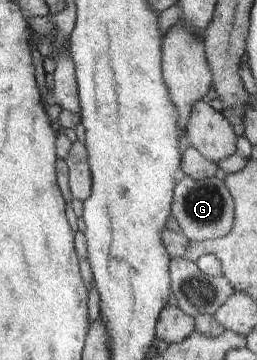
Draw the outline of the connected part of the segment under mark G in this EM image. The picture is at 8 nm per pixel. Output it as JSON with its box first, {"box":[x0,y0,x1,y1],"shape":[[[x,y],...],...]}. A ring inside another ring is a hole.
{"box":[171,175,235,242],"shape":[[[180,175],[173,190],[171,214],[188,241],[204,242],[222,238],[232,230],[235,206],[226,183],[217,177],[194,180],[190,176]]]}

